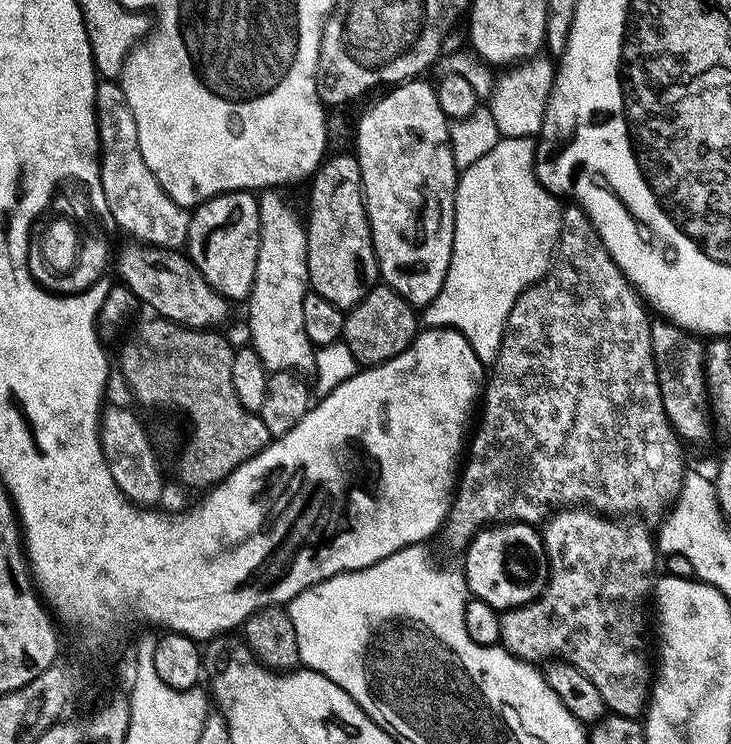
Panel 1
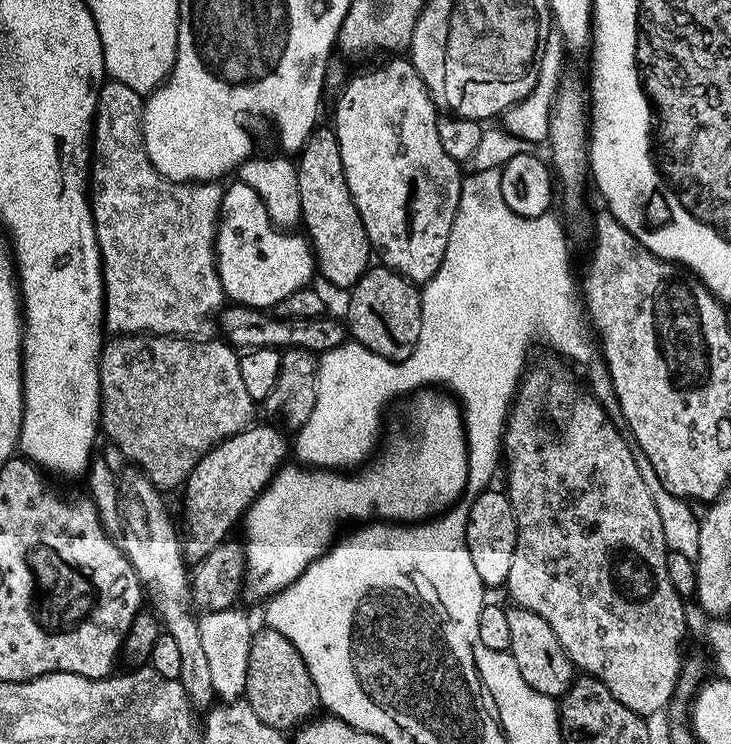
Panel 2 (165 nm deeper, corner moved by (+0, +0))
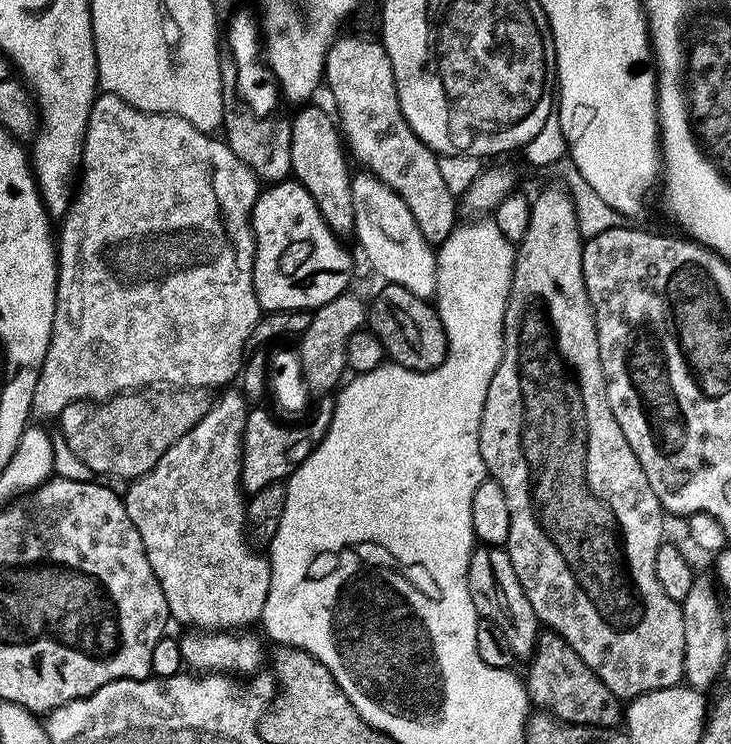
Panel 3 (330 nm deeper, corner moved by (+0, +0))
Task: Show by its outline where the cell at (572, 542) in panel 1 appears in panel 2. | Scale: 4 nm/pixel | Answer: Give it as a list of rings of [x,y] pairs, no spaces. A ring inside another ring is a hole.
[[[536,372],[533,376],[527,375],[523,379],[518,388],[518,395],[509,411],[502,437],[502,456],[506,464],[508,460],[506,491],[516,519],[516,545],[514,546],[514,559],[510,561],[506,591],[515,607],[534,610],[534,614],[550,622],[550,630],[558,634],[558,642],[562,642],[565,654],[571,658],[573,665],[581,673],[602,681],[606,690],[610,690],[610,694],[614,694],[614,698],[618,698],[618,702],[622,702],[626,710],[634,710],[634,714],[653,718],[652,716],[658,715],[667,706],[672,694],[677,693],[682,669],[685,667],[684,631],[688,628],[688,616],[684,613],[685,601],[675,592],[674,585],[670,582],[670,575],[667,574],[669,549],[663,540],[662,521],[658,516],[658,509],[650,490],[638,474],[638,467],[635,466],[632,453],[633,445],[626,439],[623,431],[620,433],[608,421],[608,416],[604,413],[605,405],[601,401],[587,391],[584,393],[575,392],[575,390],[574,385],[567,384],[566,381],[559,380],[558,377],[551,376],[548,372]],[[548,403],[554,413],[547,412],[544,404]],[[546,418],[549,426],[552,427],[551,430],[544,420]]]

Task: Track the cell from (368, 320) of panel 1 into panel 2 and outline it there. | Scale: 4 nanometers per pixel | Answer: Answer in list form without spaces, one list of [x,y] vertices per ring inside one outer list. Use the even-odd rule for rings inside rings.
[[[369,267],[347,293],[346,328],[351,339],[387,360],[410,358],[410,354],[414,354],[414,346],[418,346],[418,334],[422,334],[420,294],[421,289],[417,285],[397,274],[393,268]]]

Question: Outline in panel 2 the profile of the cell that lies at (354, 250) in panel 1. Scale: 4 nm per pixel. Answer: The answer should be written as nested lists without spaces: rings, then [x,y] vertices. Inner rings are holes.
[[[317,127],[315,131],[313,131],[312,137],[306,141],[304,147],[300,149],[298,159],[295,161],[295,166],[296,173],[298,174],[298,191],[302,194],[302,210],[304,211],[304,215],[302,217],[302,228],[305,228],[303,231],[306,233],[307,239],[312,245],[315,267],[318,269],[319,275],[321,272],[321,274],[324,275],[334,287],[344,288],[343,290],[350,290],[358,282],[358,278],[362,278],[362,274],[368,271],[370,265],[373,263],[374,253],[372,250],[372,244],[368,241],[366,226],[362,226],[362,218],[358,214],[358,206],[354,206],[354,198],[350,198],[350,186],[346,186],[346,174],[344,173],[344,167],[342,166],[342,150],[336,141],[335,131],[333,131],[331,127]]]

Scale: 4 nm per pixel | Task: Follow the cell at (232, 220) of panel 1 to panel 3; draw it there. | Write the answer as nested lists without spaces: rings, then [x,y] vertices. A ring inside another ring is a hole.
[[[295,178],[274,184],[257,195],[252,207],[252,233],[256,239],[254,254],[254,290],[265,313],[294,310],[302,312],[326,306],[349,291],[352,280],[352,256],[340,245],[341,237],[330,230],[314,198]]]

